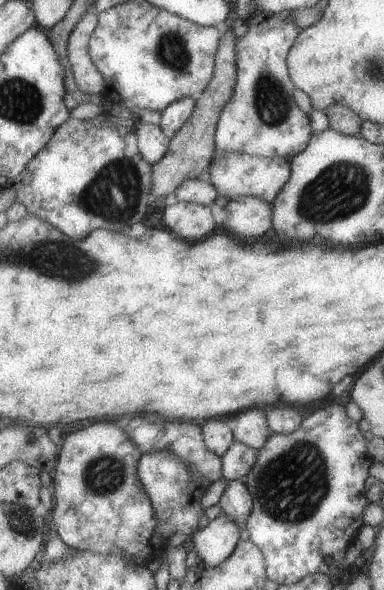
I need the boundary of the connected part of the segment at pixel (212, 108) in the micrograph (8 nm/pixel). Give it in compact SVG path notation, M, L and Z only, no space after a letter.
M231 30L223 33L222 45L216 56L216 69L211 84L197 97L197 106L191 118L177 131L170 142L170 151L165 158L154 164L154 183L152 184L153 199L172 201L177 189L186 180L196 179L210 168L218 150L216 145L216 132L218 122L226 104L230 102L234 84L236 83L237 68L235 46L237 38Z

